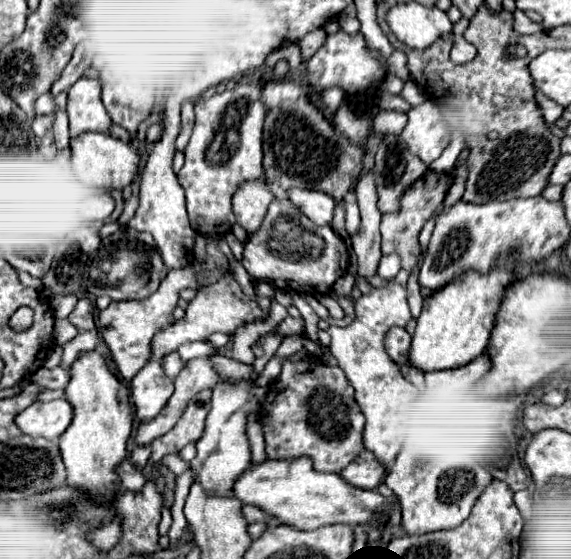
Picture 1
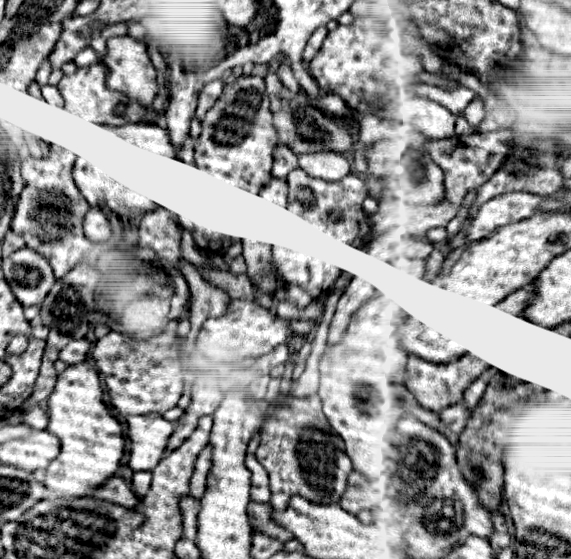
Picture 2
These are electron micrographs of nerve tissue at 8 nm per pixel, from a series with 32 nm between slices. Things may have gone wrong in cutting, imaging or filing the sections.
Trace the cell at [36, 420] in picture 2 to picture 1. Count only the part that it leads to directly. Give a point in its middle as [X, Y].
[55, 379]

